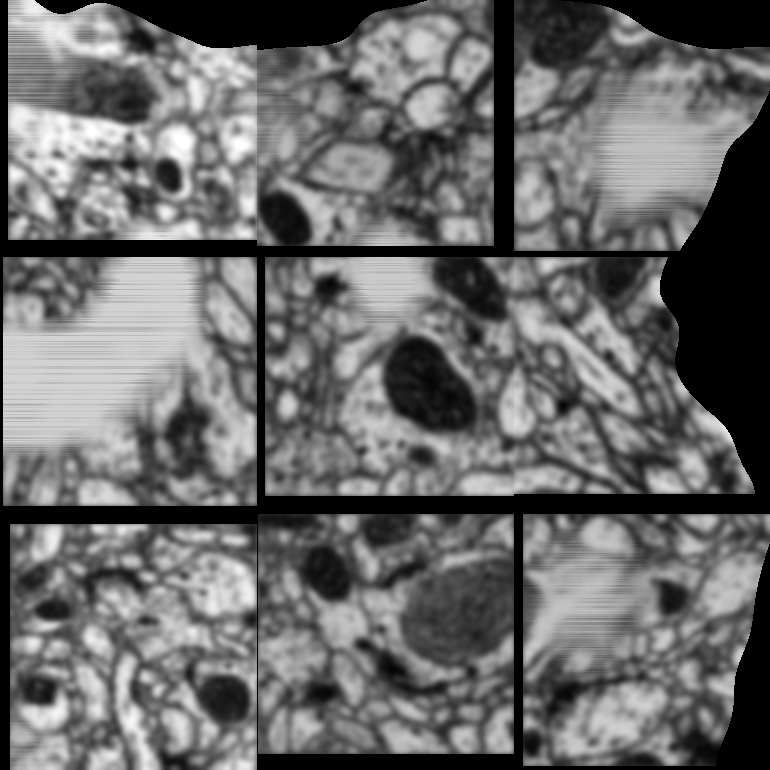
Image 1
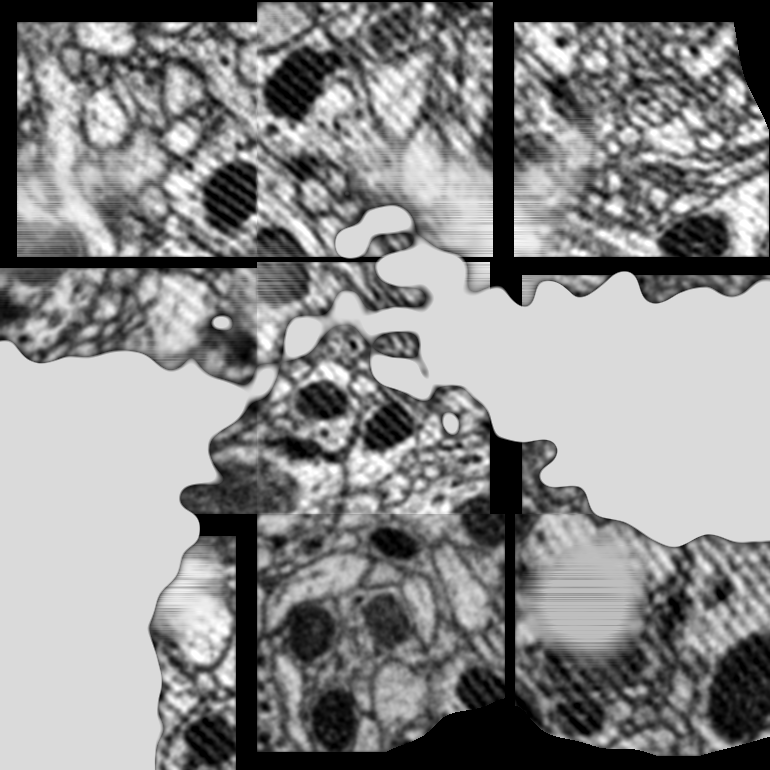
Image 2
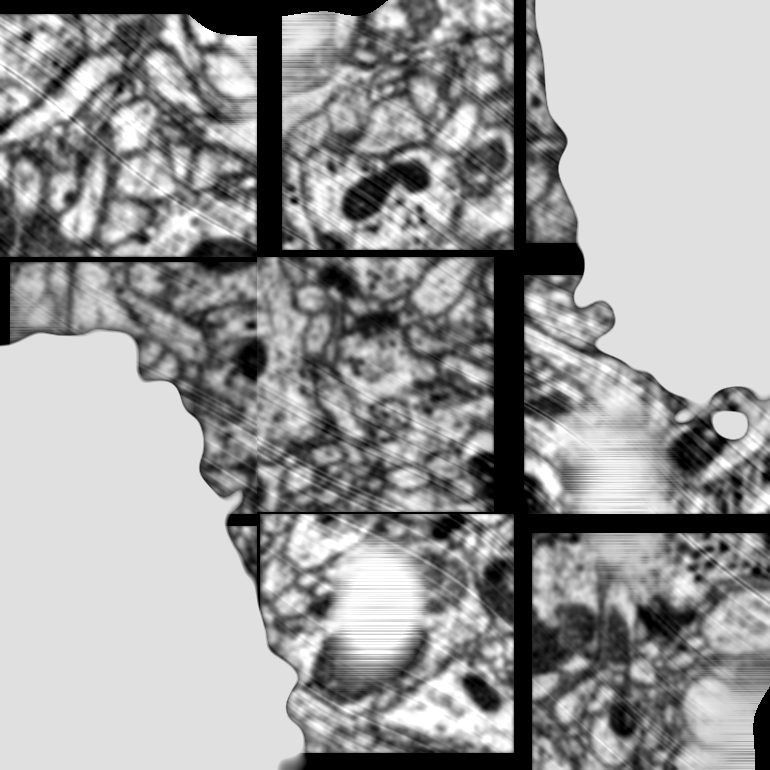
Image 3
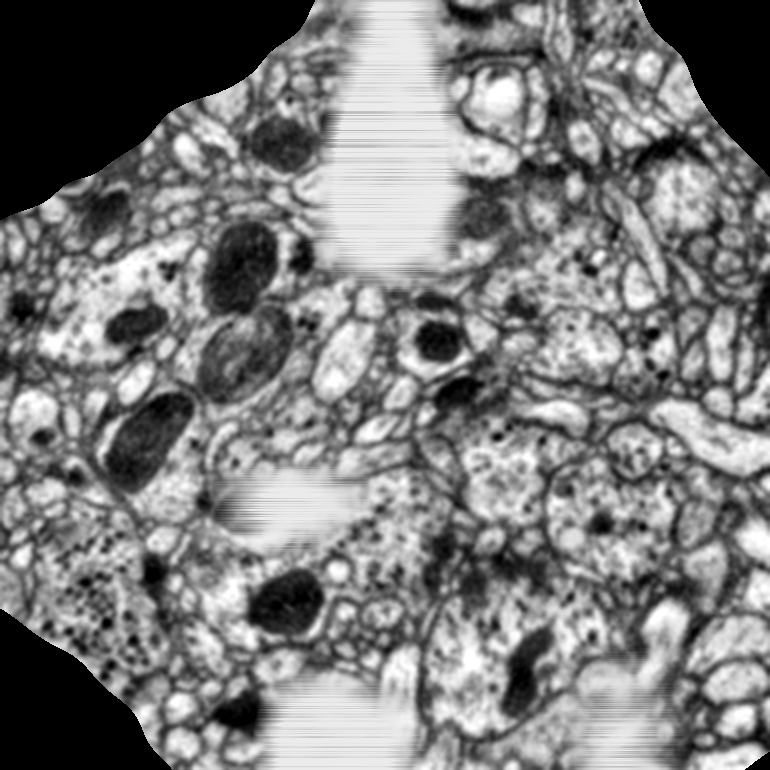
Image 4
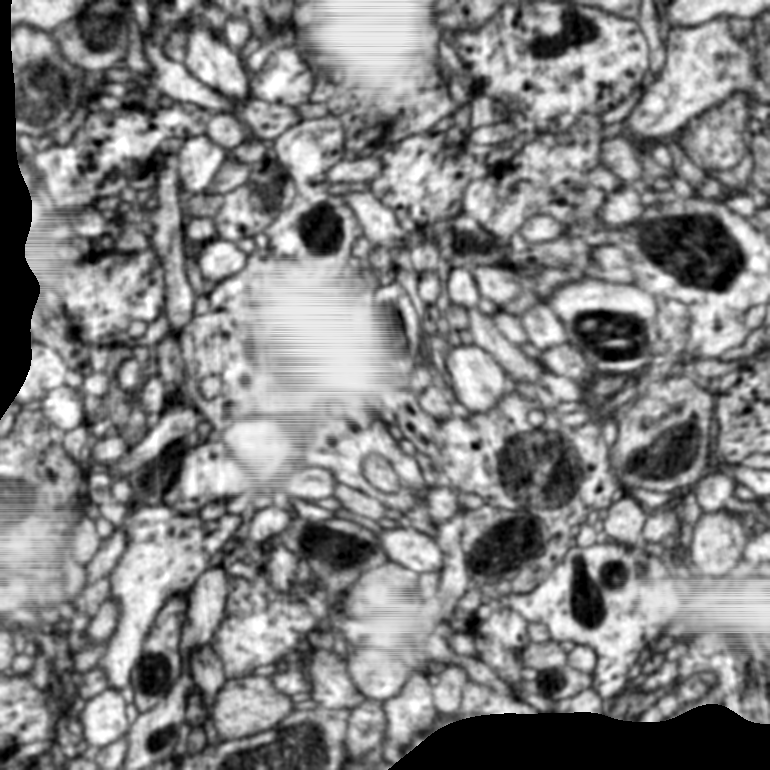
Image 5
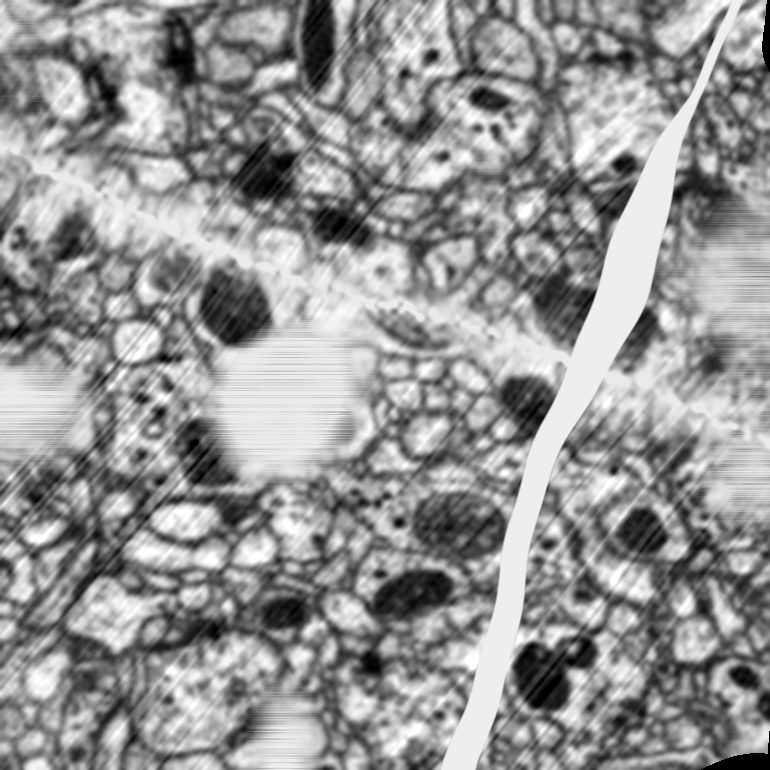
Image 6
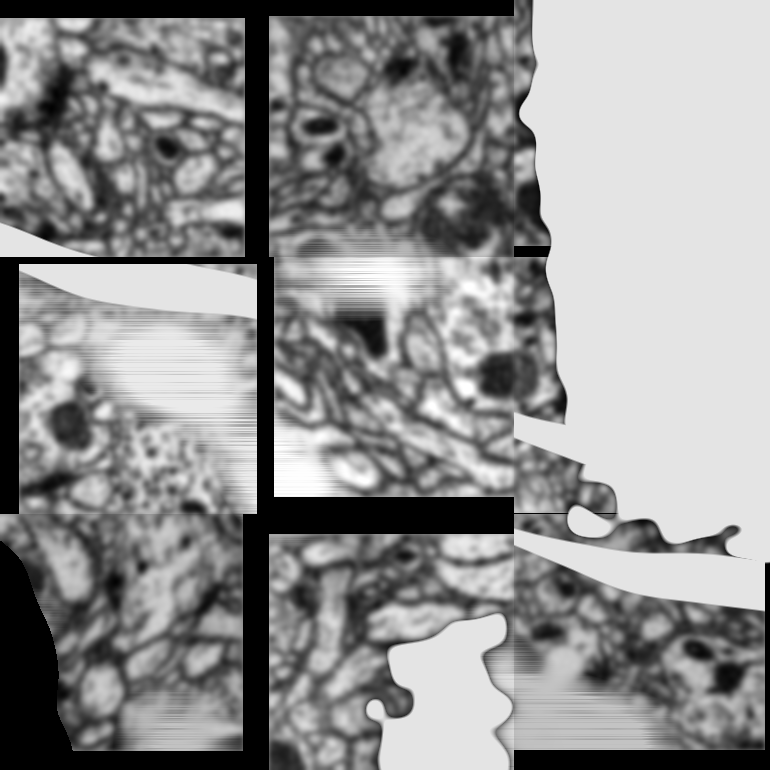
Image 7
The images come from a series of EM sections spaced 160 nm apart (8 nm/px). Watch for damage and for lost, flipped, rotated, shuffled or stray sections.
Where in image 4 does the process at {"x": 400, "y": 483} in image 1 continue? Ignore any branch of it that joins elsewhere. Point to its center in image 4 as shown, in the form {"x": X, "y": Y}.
{"x": 428, "y": 343}

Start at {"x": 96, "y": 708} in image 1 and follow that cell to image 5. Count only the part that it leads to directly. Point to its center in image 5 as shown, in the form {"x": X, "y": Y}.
{"x": 657, "y": 528}

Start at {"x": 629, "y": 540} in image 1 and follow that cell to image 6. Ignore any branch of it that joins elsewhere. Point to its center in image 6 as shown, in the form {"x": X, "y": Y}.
{"x": 137, "y": 340}

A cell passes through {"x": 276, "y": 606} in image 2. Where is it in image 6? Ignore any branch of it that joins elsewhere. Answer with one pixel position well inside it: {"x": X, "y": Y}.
{"x": 349, "y": 613}

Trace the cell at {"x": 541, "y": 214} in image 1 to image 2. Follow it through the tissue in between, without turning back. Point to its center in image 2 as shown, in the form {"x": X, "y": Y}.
{"x": 106, "y": 123}

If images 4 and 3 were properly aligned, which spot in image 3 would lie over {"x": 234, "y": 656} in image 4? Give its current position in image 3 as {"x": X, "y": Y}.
{"x": 637, "y": 404}

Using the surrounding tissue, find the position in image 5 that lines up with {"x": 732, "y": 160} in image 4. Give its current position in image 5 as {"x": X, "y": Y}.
{"x": 55, "y": 294}

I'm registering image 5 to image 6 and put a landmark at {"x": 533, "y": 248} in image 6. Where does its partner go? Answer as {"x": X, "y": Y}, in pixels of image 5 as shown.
{"x": 649, "y": 183}

